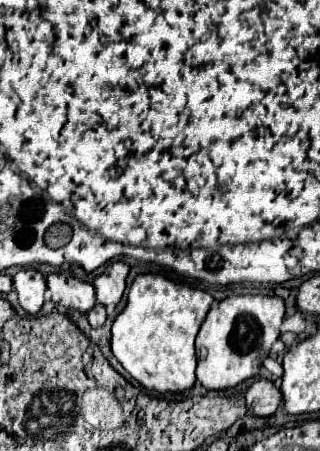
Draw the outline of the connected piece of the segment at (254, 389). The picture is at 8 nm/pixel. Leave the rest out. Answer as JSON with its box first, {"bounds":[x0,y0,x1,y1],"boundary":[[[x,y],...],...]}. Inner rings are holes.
{"bounds":[246,378,282,416],"boundary":[[[260,378],[246,390],[246,406],[256,416],[272,416],[280,406],[280,402],[282,402],[282,392],[272,380]]]}

